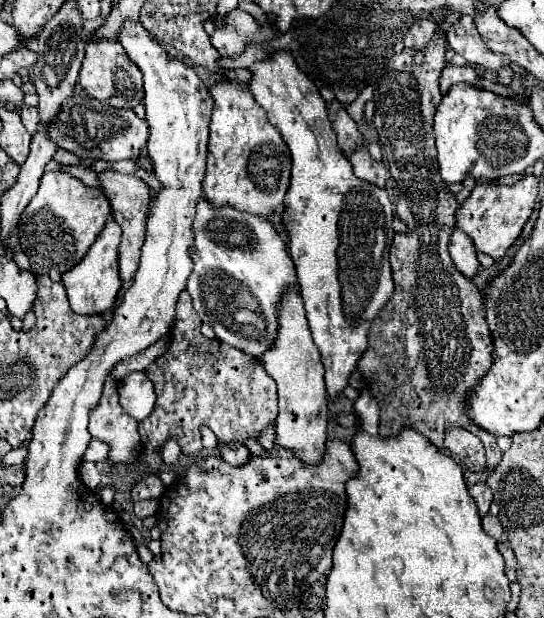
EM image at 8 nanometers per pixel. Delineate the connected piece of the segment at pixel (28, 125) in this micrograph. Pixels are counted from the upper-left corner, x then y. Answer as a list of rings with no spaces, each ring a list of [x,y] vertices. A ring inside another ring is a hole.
[[[23,107],[21,109],[21,119],[23,119],[23,125],[29,131],[29,135],[35,135],[37,129],[39,129],[39,121],[41,121],[37,107]]]

